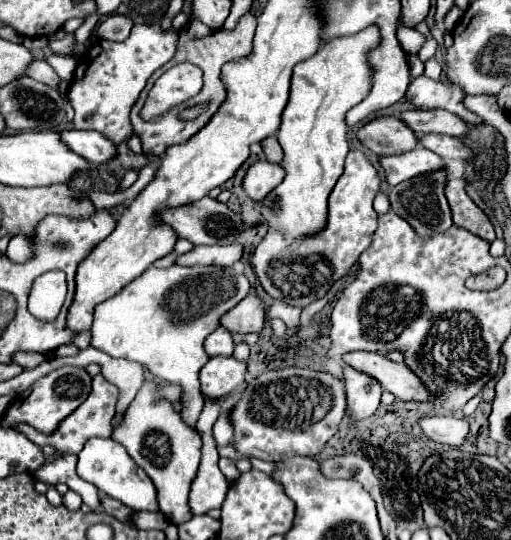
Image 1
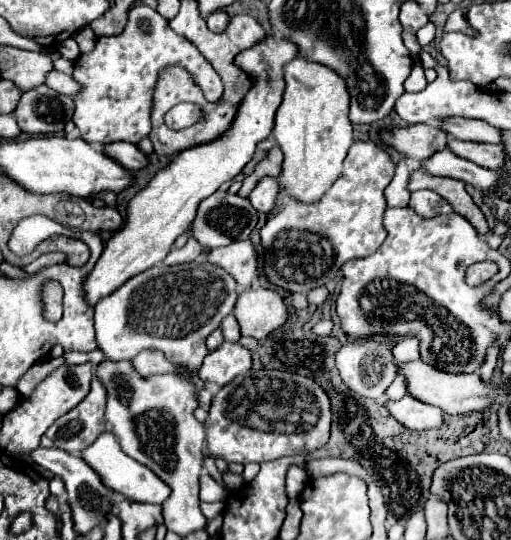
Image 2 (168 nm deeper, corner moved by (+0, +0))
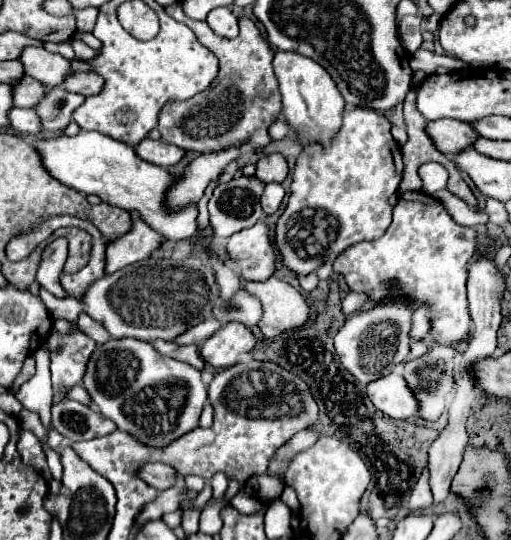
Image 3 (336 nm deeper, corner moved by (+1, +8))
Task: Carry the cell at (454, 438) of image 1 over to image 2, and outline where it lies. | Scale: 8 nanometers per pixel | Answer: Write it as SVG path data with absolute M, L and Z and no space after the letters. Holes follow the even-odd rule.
M409 394L397 402L387 402L387 408L403 426L411 430L433 430L443 426L443 412L437 406L423 404Z

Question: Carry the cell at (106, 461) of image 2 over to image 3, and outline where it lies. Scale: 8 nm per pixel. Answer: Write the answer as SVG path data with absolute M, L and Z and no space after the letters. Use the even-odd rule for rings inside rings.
M150 462L140 468L140 476L150 482L150 486L154 486L156 490L166 490L176 484L178 472L164 462Z

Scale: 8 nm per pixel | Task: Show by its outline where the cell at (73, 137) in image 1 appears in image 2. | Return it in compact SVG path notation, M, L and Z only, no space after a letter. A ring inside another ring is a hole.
M113 142L109 146L103 146L103 152L109 158L115 158L115 162L119 162L127 170L139 170L147 166L147 156L139 152L135 144L129 144L129 142Z

